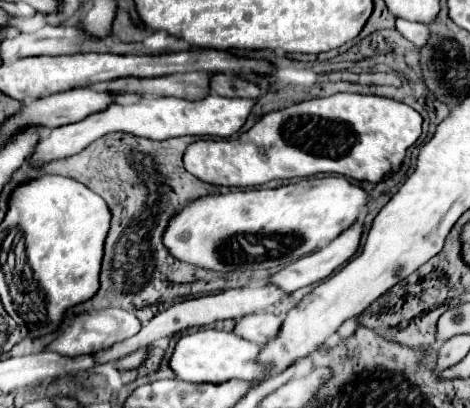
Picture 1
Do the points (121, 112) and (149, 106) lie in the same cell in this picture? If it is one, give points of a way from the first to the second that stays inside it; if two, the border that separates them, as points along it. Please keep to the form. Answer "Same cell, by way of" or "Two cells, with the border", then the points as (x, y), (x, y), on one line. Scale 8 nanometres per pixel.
Same cell, by way of (132, 116)

